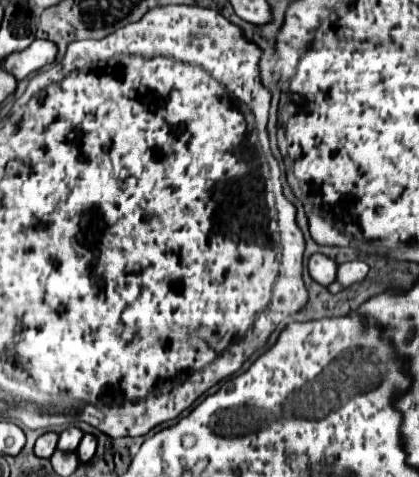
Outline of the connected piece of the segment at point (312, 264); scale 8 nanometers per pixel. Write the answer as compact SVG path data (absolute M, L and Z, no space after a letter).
M315 253L311 255L309 259L309 275L323 287L331 285L335 281L335 275L337 275L337 263L323 255L323 253Z

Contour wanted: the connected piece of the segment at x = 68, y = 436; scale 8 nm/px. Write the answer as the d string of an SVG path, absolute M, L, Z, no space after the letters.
M69 427L69 429L65 429L65 431L59 435L57 449L59 449L59 451L75 451L77 445L79 445L79 441L81 441L81 437L83 437L81 429Z

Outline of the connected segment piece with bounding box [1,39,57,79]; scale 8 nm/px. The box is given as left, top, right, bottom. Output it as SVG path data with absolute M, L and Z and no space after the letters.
M35 39L31 43L31 47L7 55L7 59L3 59L1 67L7 73L11 73L15 79L23 79L31 73L37 73L45 65L53 63L55 55L57 55L57 47L51 41Z

